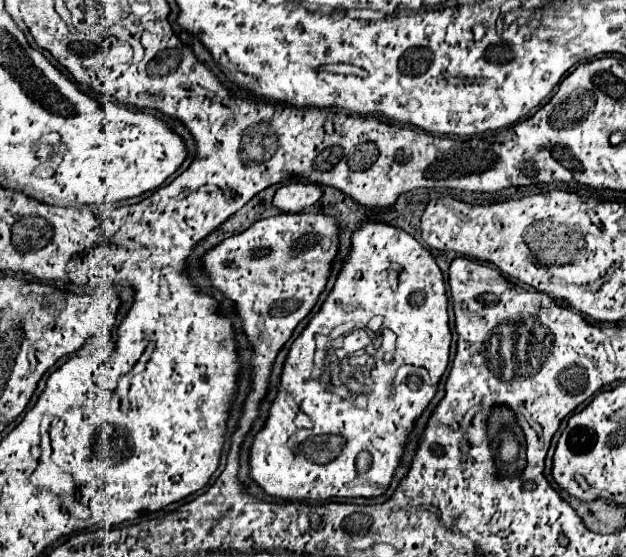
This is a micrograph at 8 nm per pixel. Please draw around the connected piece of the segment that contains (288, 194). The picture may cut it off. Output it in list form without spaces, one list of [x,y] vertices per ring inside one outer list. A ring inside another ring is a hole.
[[[288,183],[282,185],[274,195],[274,205],[284,213],[300,213],[312,207],[324,195],[316,183]]]

